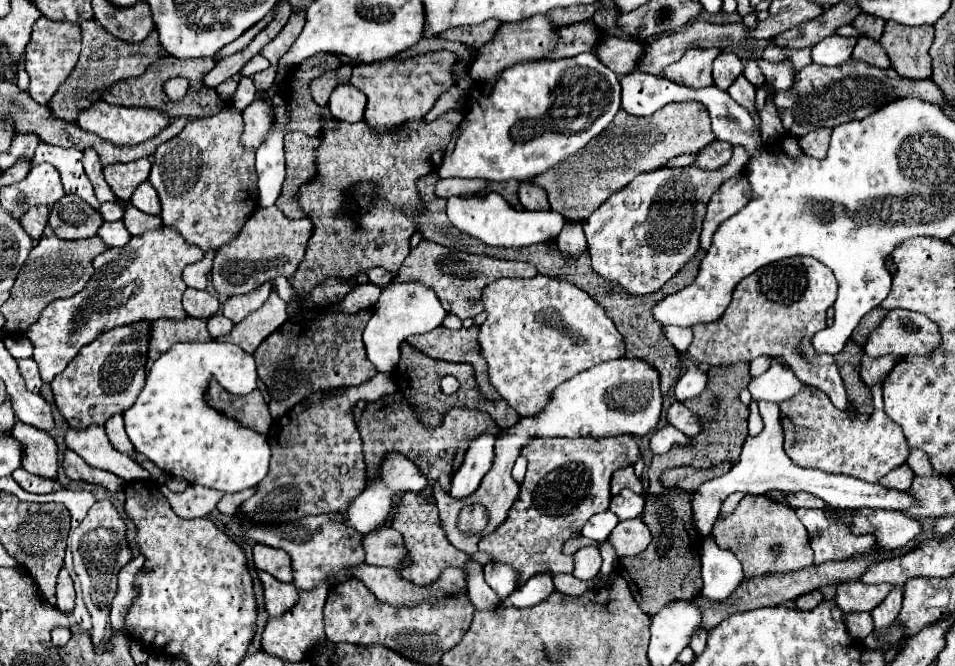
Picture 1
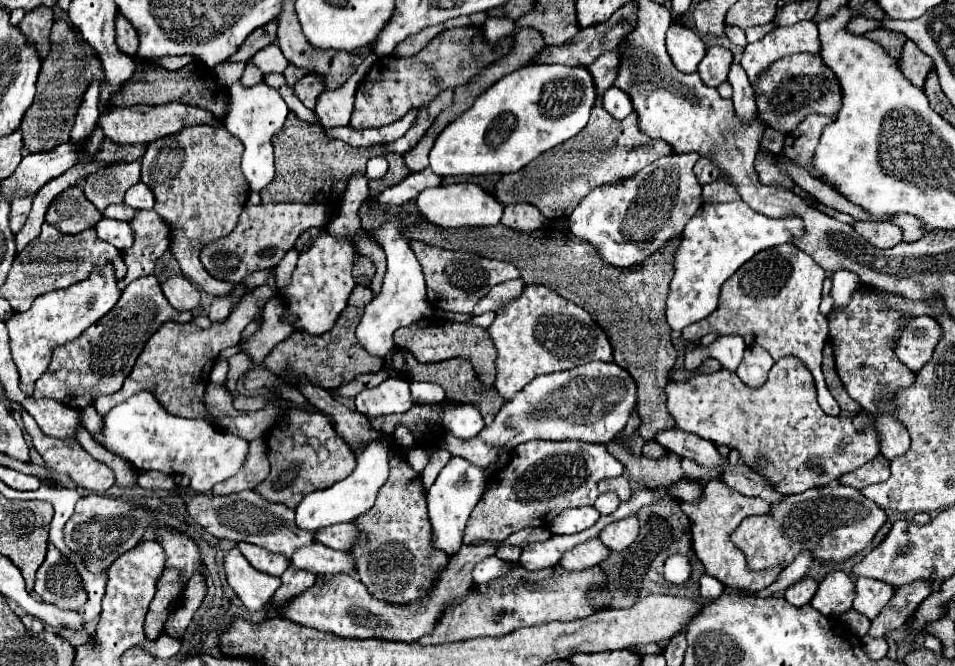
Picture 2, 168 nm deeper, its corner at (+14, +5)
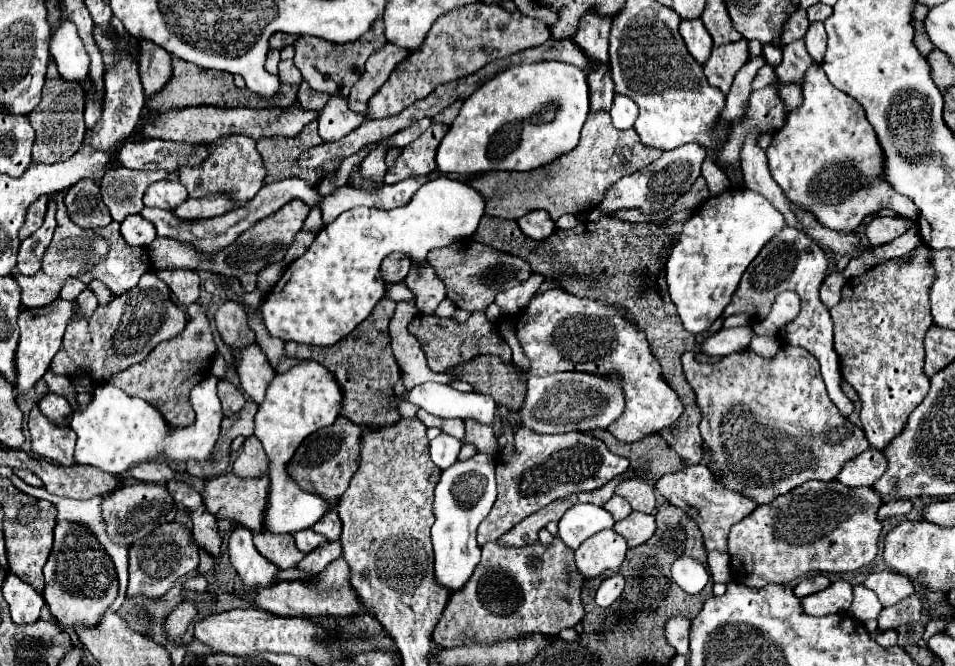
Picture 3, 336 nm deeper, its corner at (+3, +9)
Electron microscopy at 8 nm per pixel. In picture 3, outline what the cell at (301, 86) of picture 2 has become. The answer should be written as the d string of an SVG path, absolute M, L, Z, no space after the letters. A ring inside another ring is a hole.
M301 82L299 92L297 92L297 102L299 102L301 108L321 112L323 106L327 104L327 100L329 100L329 94L325 94L325 92L315 92L315 90L311 90L309 86L305 86L305 82Z

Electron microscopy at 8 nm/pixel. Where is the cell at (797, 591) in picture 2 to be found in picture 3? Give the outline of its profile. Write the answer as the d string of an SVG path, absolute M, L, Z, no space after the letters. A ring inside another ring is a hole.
M817 574L817 576L809 576L809 578L801 580L801 582L793 588L793 592L795 592L797 598L805 598L805 596L809 596L809 594L815 594L815 592L819 592L819 590L825 590L829 584L831 584L831 582L829 582L827 576Z

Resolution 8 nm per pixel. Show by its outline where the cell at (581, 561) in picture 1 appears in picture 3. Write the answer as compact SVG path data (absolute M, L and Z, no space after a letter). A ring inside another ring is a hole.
M601 530L575 550L575 564L585 578L595 578L605 570L619 570L625 552L627 542L615 530Z

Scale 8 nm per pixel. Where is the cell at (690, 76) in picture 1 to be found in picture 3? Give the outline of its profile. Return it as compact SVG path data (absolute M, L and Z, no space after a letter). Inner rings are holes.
M683 20L679 26L679 32L687 44L689 54L699 62L707 62L711 50L713 50L713 40L709 36L709 32L705 30L701 20Z

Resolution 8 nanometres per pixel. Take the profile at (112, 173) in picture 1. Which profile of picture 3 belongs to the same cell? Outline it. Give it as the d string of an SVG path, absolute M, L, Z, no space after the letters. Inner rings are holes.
M113 168L101 180L101 196L115 222L123 222L131 214L139 214L143 206L145 190L159 180L165 180L165 170L145 172L129 168Z

